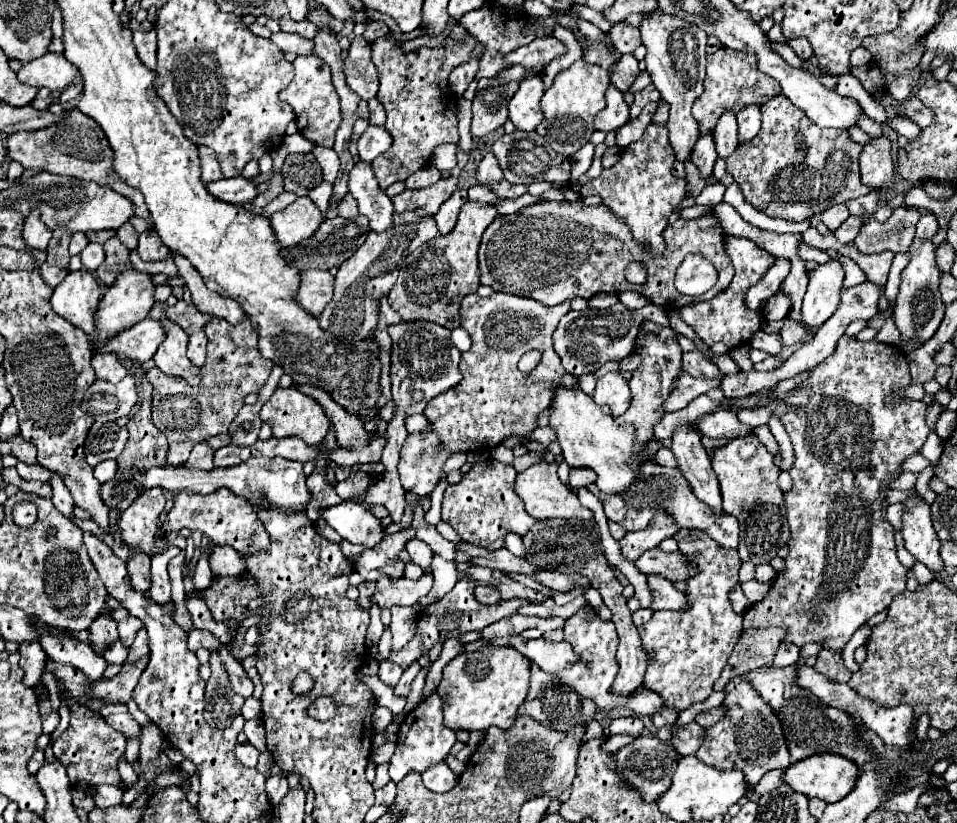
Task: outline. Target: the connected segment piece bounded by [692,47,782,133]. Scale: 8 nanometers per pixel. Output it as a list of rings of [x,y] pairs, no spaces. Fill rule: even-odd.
[[[722,47],[716,53],[708,55],[704,93],[696,99],[696,103],[692,107],[692,115],[694,115],[694,119],[700,119],[702,133],[710,133],[716,127],[722,113],[726,113],[726,111],[738,113],[740,109],[748,107],[748,105],[762,105],[780,93],[782,93],[782,89],[780,89],[778,81],[768,77],[766,73],[760,73],[760,69],[756,65],[756,57],[752,57],[752,53],[740,53],[740,51]]]

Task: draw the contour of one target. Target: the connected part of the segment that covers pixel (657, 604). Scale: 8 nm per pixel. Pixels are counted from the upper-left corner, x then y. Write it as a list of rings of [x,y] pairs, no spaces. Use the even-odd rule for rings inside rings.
[[[648,575],[648,585],[650,585],[652,597],[654,597],[654,603],[652,603],[654,611],[658,611],[658,609],[686,611],[690,607],[686,593],[674,589],[672,581],[664,581],[664,577]]]

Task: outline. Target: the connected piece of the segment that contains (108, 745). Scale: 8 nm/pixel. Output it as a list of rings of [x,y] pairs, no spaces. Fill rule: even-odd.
[[[60,695],[60,699],[66,699],[70,703],[72,717],[70,717],[70,727],[54,743],[54,755],[60,757],[60,763],[66,767],[72,787],[74,789],[94,789],[102,783],[120,785],[118,759],[124,755],[126,737],[120,731],[112,729],[96,711],[90,711],[84,705],[70,701],[66,695]]]

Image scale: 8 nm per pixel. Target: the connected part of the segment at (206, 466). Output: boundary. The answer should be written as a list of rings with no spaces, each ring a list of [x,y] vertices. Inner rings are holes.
[[[200,443],[200,445],[196,445],[192,449],[186,467],[190,467],[190,469],[202,469],[202,471],[212,471],[214,469],[212,459],[214,459],[214,449],[208,443]]]

